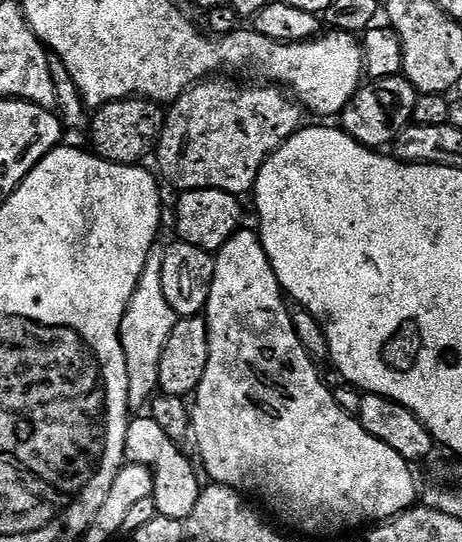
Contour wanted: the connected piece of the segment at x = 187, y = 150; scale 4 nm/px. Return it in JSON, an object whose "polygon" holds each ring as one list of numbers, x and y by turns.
{"polygon":[[213,76,207,80,197,82,196,85,191,86,177,102,171,103,170,109,167,111,164,119,164,131,160,134,160,141,154,151,154,158,160,161,161,171,159,170,159,173,162,175,162,178,162,173,164,173,165,179,163,178,163,181,165,183,168,181,170,185,177,186,177,191,221,190,227,194,244,196,247,190,249,193,249,191,255,187,256,181,258,180,258,172,264,167,268,157,270,157,290,135,295,134,297,130,301,129,302,121,300,122,300,114,302,115,302,107,300,103,296,101,295,97,289,96,279,85,252,84,256,86,244,87,224,77,228,76]]}

